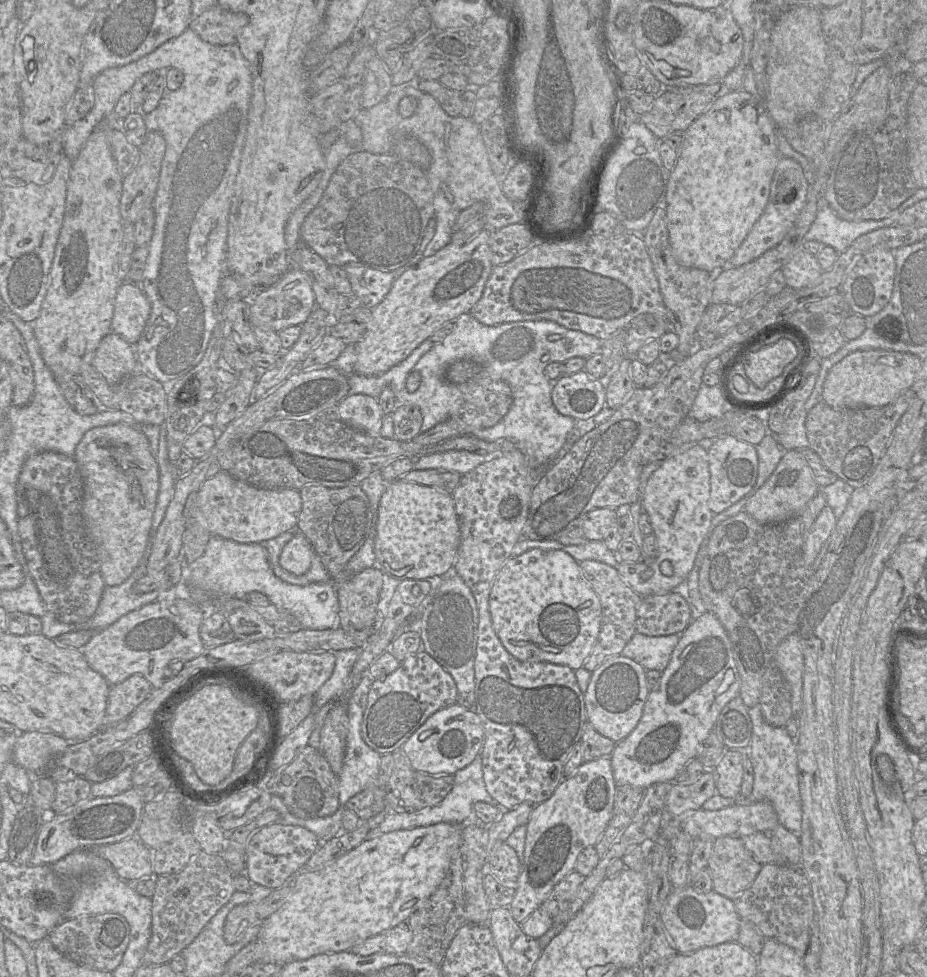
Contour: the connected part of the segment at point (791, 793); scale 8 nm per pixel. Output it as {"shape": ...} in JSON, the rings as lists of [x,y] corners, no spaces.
{"shape":[[[759,706],[748,707],[748,712],[753,725],[751,743],[745,751],[753,767],[754,780],[751,793],[747,797],[739,795],[736,798],[727,798],[716,793],[705,801],[700,809],[719,810],[733,804],[765,800],[772,805],[780,825],[793,833],[799,833],[802,823],[802,807],[795,741],[784,727],[775,727],[765,722]]]}

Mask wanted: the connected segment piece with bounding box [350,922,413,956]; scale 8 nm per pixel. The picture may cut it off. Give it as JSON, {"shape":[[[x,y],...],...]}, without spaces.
{"shape":[[[402,922],[356,944],[350,951],[360,956],[372,954],[403,955],[407,954],[412,938],[413,934],[409,925],[407,922]]]}

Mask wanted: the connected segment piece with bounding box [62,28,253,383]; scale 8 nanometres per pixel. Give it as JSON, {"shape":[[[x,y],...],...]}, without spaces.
{"shape":[[[188,28],[181,35],[163,43],[154,51],[141,57],[138,60],[123,66],[107,68],[102,71],[95,78],[93,84],[95,94],[95,103],[93,108],[88,112],[86,116],[84,116],[80,120],[75,121],[70,126],[65,126],[64,133],[62,134],[63,153],[65,153],[71,161],[73,161],[77,158],[85,142],[94,131],[94,129],[97,127],[97,125],[106,116],[113,113],[115,105],[118,102],[119,98],[125,92],[131,90],[137,79],[139,79],[145,73],[165,72],[167,69],[172,67],[177,68],[183,72],[184,81],[179,89],[167,91],[161,98],[157,107],[158,128],[160,134],[163,136],[166,142],[166,151],[162,159],[158,187],[152,205],[155,214],[154,232],[148,246],[149,254],[147,257],[142,280],[139,283],[147,299],[149,300],[150,316],[148,318],[142,335],[134,346],[136,356],[142,370],[162,383],[182,377],[201,362],[208,348],[208,344],[211,339],[213,330],[218,324],[218,317],[214,312],[214,305],[217,303],[217,299],[220,294],[221,282],[225,275],[228,219],[234,195],[234,184],[236,181],[242,151],[245,144],[246,131],[248,126],[248,111],[253,95],[253,79],[250,64],[241,53],[237,43],[224,46],[212,45],[202,40],[192,29]]]}

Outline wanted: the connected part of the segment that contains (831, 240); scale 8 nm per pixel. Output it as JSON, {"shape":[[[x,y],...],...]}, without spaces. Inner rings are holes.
{"shape":[[[821,198],[817,204],[816,218],[804,239],[818,241],[834,248],[838,253],[844,252],[858,237],[875,229],[891,226],[891,220],[899,213],[896,208],[883,219],[846,221],[837,216],[825,198]]]}

